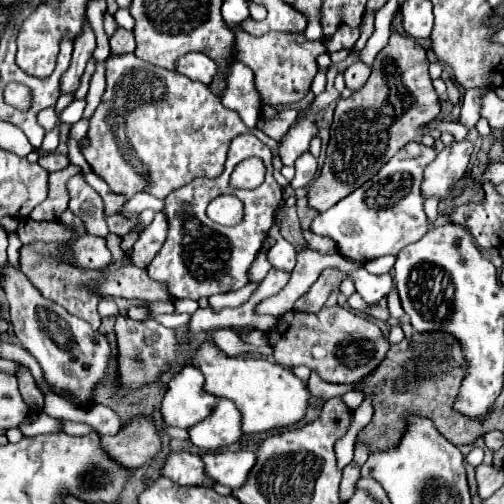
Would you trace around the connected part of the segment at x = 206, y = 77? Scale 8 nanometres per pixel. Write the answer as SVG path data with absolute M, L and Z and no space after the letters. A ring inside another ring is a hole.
M192 52L192 54L184 54L178 62L176 62L176 70L192 80L198 80L206 86L210 86L216 76L218 76L218 66L216 62L212 62L212 58L208 58L204 52Z

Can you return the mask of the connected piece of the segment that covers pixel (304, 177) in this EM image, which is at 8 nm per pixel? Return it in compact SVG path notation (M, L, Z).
M306 152L304 156L300 156L300 158L296 160L294 168L296 168L296 176L294 176L294 180L290 182L290 186L292 186L294 190L298 190L298 188L304 188L308 182L312 182L312 178L316 176L318 162L316 162L316 158L314 158L310 152Z

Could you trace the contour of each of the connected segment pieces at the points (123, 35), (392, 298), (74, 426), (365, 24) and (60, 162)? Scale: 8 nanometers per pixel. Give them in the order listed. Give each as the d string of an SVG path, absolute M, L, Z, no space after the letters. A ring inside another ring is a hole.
M118 28L118 30L114 32L114 36L110 38L110 48L112 48L112 54L134 52L134 48L136 48L136 42L134 42L134 36L132 36L132 32L124 32L122 28Z
M392 288L392 294L388 294L388 310L390 310L392 318L400 320L404 316L404 310L402 310L402 304L400 304L400 296L398 296L396 288Z
M62 419L60 420L60 424L62 425L63 432L69 435L83 436L94 432L94 430L90 426L83 423L72 422Z
M365 10L363 19L362 19L362 23L360 24L360 28L361 28L360 38L355 43L354 48L352 49L352 53L363 49L368 38L371 36L374 30L375 13L376 13L375 11Z
M48 152L48 154L42 154L42 156L40 156L38 164L40 164L42 168L46 168L48 172L55 172L67 167L70 164L70 160L67 155Z

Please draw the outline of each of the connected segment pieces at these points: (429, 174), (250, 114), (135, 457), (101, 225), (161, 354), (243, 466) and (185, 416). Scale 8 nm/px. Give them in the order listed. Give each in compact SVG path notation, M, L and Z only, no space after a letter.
M454 140L450 146L446 146L436 156L436 160L430 162L430 166L424 170L424 182L422 182L424 198L450 196L450 190L464 176L464 170L468 168L472 150L474 144L470 140Z
M232 60L228 70L224 72L226 90L220 96L224 106L236 110L248 128L254 128L260 118L260 98L254 88L254 74L238 60Z
M146 418L132 420L130 426L120 430L116 436L102 438L100 444L102 450L124 468L136 468L140 464L146 464L160 450L158 430L154 428L152 420Z
M82 174L74 176L68 182L70 190L70 210L84 222L88 234L108 236L108 226L104 218L104 202L102 198L82 180Z
M124 316L116 318L116 336L118 336L118 372L120 372L120 388L122 392L138 390L142 384L152 382L160 372L164 372L176 360L178 342L170 328L154 320L130 320Z
M246 450L204 452L204 454L200 454L200 458L204 462L204 470L206 470L208 478L216 478L218 484L226 484L230 488L242 486L246 480L246 474L250 472L250 468L256 462L256 454L246 452Z
M184 366L182 372L172 376L160 402L160 412L166 426L190 428L212 412L216 398L204 392L202 384L204 376L192 366Z

